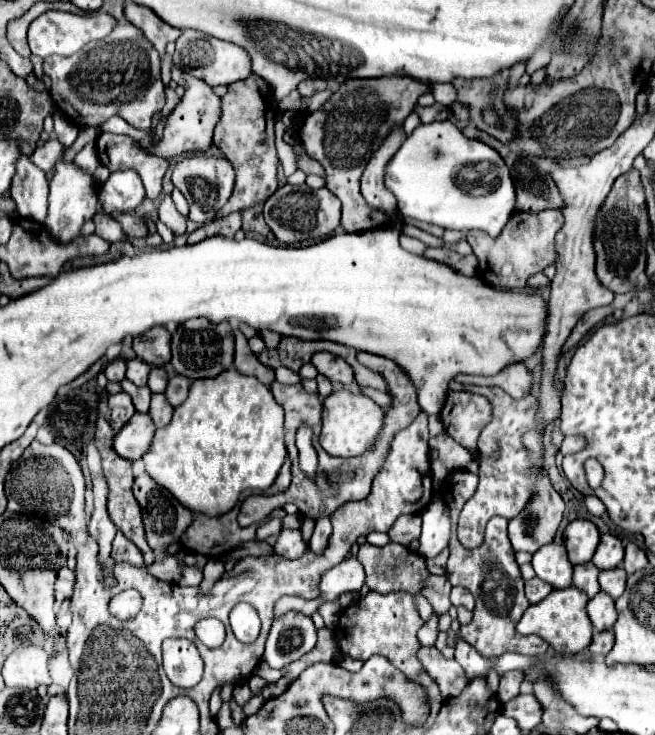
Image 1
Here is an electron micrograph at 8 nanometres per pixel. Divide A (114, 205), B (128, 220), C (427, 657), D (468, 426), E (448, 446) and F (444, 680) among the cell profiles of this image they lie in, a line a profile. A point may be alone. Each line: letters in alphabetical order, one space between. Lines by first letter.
A
B
C F
D
E

